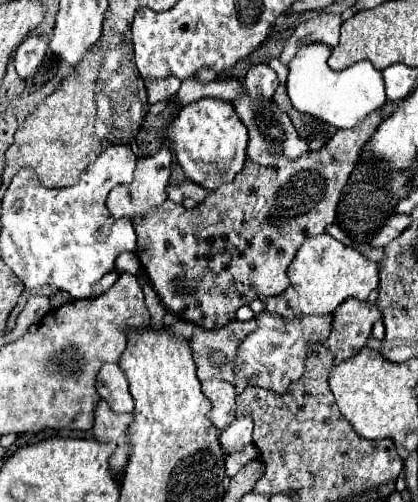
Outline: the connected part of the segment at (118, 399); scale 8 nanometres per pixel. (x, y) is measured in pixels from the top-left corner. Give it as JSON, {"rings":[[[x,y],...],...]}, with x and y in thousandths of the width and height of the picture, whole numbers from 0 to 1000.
{"rings":[[[251,723],[232,747],[232,783],[261,803],[275,823],[313,823],[318,791],[299,743],[280,723]]]}

